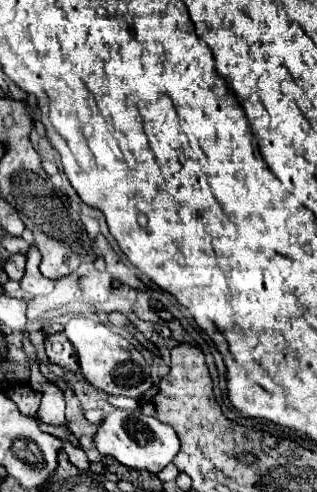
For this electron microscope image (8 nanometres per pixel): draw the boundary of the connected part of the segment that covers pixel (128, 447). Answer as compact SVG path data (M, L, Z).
M114 410L112 414L106 416L104 424L98 428L96 446L100 454L114 456L120 464L128 468L148 470L152 474L158 474L178 454L180 442L174 428L160 422L158 418L144 416L140 410Z

